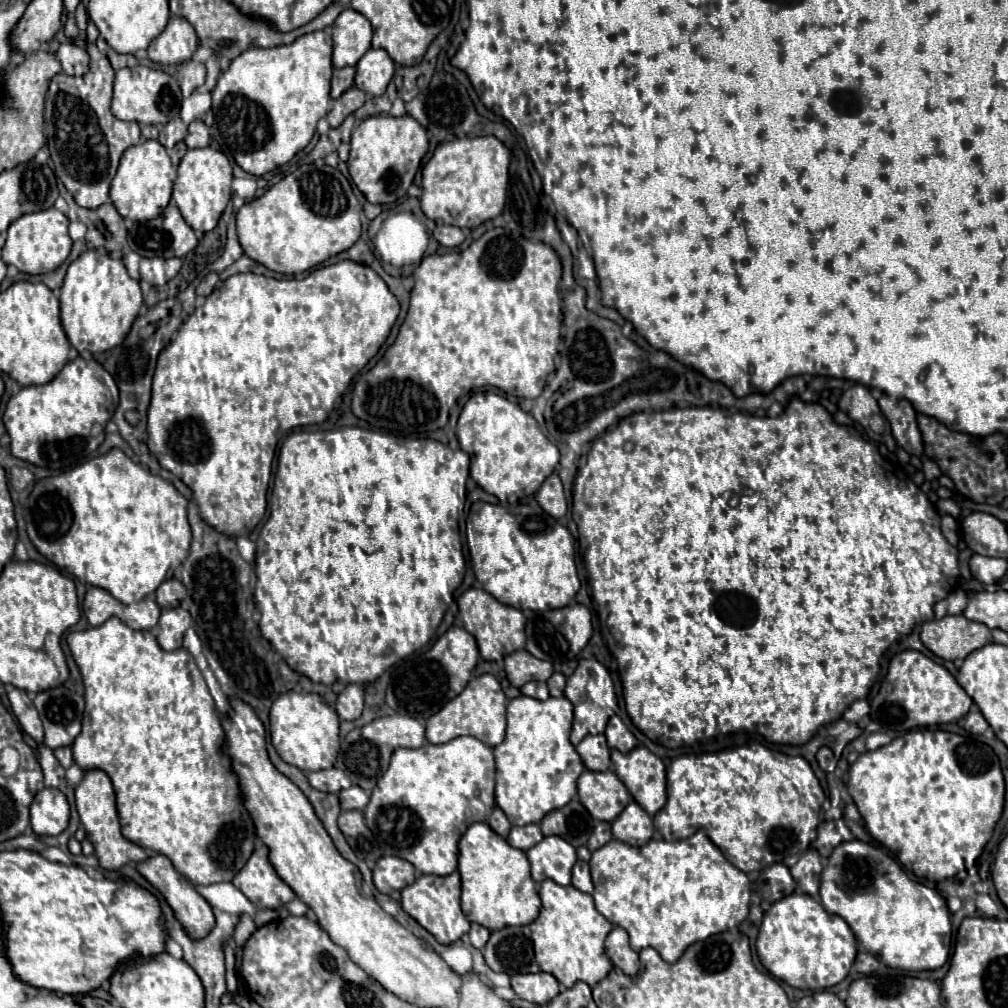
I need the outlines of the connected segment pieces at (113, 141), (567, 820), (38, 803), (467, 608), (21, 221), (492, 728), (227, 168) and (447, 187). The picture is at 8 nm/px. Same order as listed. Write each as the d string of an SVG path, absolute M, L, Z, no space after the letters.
M88 44L88 54L90 54L90 72L86 76L74 78L74 76L64 76L56 74L50 82L48 96L46 96L46 140L48 148L54 160L56 176L64 182L68 192L74 196L76 204L84 208L98 208L104 202L108 202L108 190L110 182L116 176L118 164L122 154L130 148L140 144L140 128L136 122L122 122L112 116L110 112L110 98L112 98L112 82L114 82L114 70L108 62L106 56L98 52L94 44Z
M572 800L568 802L568 806L546 814L540 822L540 828L544 836L560 836L574 848L578 848L588 842L594 828L594 820L578 800Z
M42 788L30 806L30 824L38 836L58 836L68 828L70 806L56 788Z
M480 588L466 590L457 599L457 605L458 614L456 618L462 618L463 627L476 638L480 656L484 660L502 662L504 656L524 648L524 642L526 642L524 622L526 622L526 618L524 618L524 614L520 610L496 602L496 598L492 598L488 592L480 590Z
M48 208L42 212L20 216L6 230L6 244L2 252L2 260L10 266L16 266L20 272L30 276L50 274L58 270L58 266L68 258L72 240L68 236L68 218L56 208Z
M482 674L468 682L468 686L452 698L440 712L430 716L426 724L426 740L432 744L444 744L458 736L474 736L488 746L498 746L506 732L506 696L492 674Z
M194 148L188 150L180 160L172 198L190 228L194 228L196 232L210 232L216 228L226 204L230 202L232 196L230 184L232 184L232 166L228 158L212 148Z
M494 136L442 142L422 168L422 212L442 224L476 228L504 210L510 152Z

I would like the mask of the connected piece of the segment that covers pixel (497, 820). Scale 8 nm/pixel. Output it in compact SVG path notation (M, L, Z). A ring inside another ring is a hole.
M494 808L494 812L492 812L490 818L488 818L488 826L490 826L496 834L500 834L502 838L506 838L508 832L510 832L510 822L508 822L508 818L504 816L504 812L502 812L500 808Z

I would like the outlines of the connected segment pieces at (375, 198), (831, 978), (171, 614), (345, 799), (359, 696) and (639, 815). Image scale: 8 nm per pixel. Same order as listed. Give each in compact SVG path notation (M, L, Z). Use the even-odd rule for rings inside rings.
M372 116L362 120L352 132L348 172L368 202L392 204L406 196L406 190L410 188L426 152L426 130L412 116Z
M794 892L764 914L756 952L762 966L778 980L802 988L822 990L842 982L856 958L856 938L850 926L836 914L828 914L812 896Z
M184 608L162 610L162 616L156 626L156 638L162 650L172 652L182 648L182 636L190 628L192 618Z
M350 786L348 790L340 790L338 798L342 810L364 810L370 802L368 792L364 792L360 786Z
M348 684L336 700L336 712L340 720L356 720L364 710L364 688L360 684Z
M630 802L622 814L612 822L612 834L616 840L630 846L644 846L654 834L652 818L642 810L640 804Z

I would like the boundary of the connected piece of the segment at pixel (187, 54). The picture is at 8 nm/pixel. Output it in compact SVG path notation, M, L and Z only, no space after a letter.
M170 18L166 30L148 46L148 58L162 66L178 66L192 58L198 48L194 28L184 18Z

